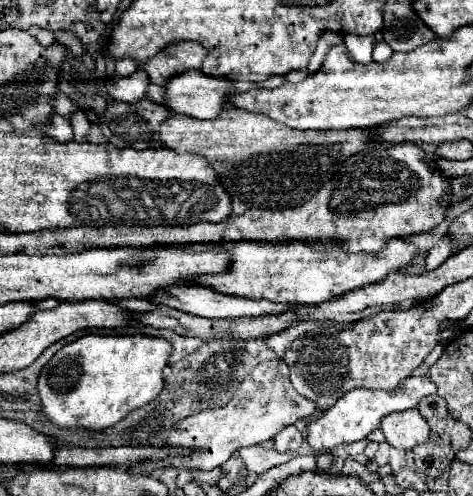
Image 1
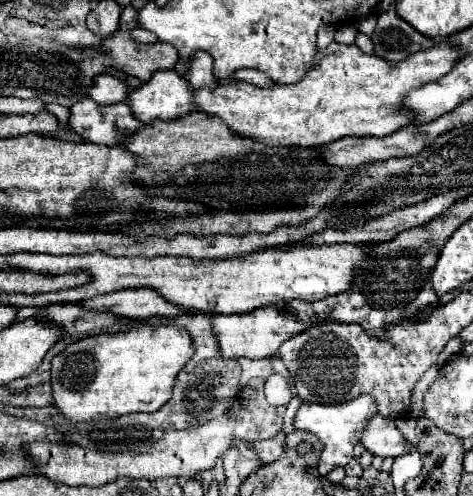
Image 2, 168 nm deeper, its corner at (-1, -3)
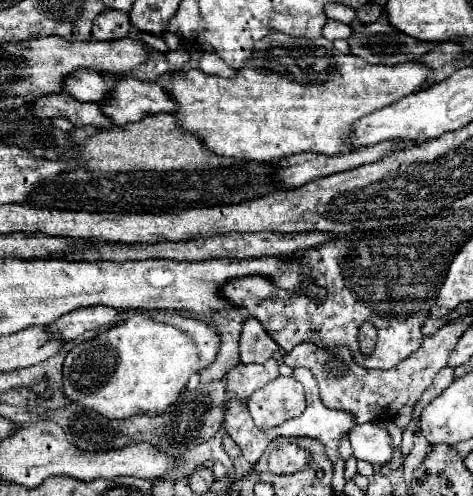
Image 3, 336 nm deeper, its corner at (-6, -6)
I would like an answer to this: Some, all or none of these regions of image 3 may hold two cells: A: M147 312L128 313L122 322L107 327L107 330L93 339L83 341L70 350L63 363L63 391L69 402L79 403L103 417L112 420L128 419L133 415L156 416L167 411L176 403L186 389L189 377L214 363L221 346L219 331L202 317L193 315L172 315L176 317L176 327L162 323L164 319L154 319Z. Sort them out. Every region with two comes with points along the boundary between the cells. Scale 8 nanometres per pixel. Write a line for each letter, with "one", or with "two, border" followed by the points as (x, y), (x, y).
A: one

